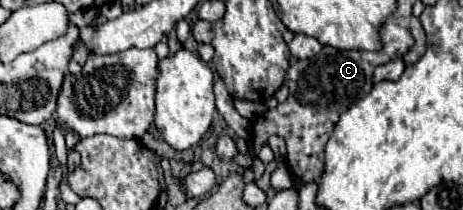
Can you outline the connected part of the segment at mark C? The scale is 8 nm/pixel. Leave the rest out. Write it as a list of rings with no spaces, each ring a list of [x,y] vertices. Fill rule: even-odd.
[[[393,22],[383,24],[381,52],[363,52],[363,50],[335,50],[331,46],[323,46],[319,56],[311,60],[297,60],[289,66],[285,74],[285,82],[289,86],[287,102],[269,110],[263,118],[253,124],[251,144],[259,152],[271,134],[283,136],[287,144],[287,164],[289,170],[299,182],[315,182],[323,172],[323,148],[327,136],[331,136],[335,122],[341,112],[345,112],[357,98],[367,96],[373,88],[373,70],[379,64],[387,64],[391,60],[403,58],[413,46],[413,36],[409,28],[401,28]],[[267,120],[267,124],[265,124]]]

